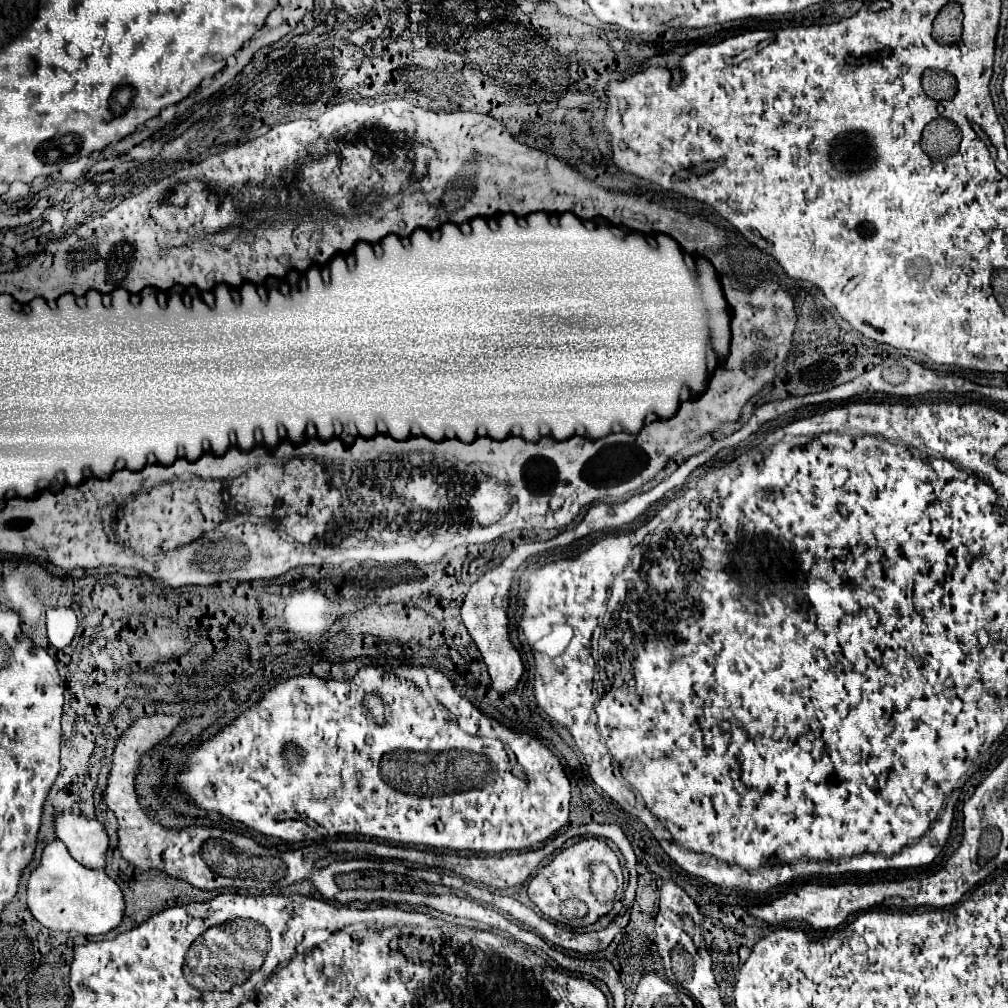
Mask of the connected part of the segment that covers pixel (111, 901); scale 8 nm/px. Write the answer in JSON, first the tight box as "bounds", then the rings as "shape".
{"bounds":[27,840,125,936],"shape":[[[61,840],[45,846],[39,866],[27,878],[27,906],[43,926],[85,936],[107,934],[121,924],[125,910],[123,892],[105,870],[89,870],[87,866],[81,866],[71,858]]]}

